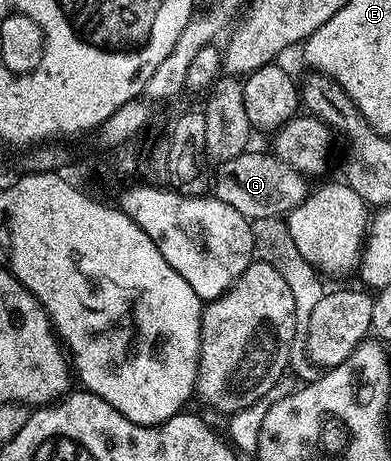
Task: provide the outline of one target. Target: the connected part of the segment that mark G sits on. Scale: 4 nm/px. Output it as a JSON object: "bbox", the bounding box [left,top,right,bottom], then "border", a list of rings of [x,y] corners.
{"bbox":[213,150,309,223],"border":[[[246,150],[231,160],[220,162],[217,179],[213,181],[213,191],[219,201],[236,208],[248,221],[267,223],[297,208],[308,195],[309,181],[289,163],[276,157],[274,152],[252,151]]]}

